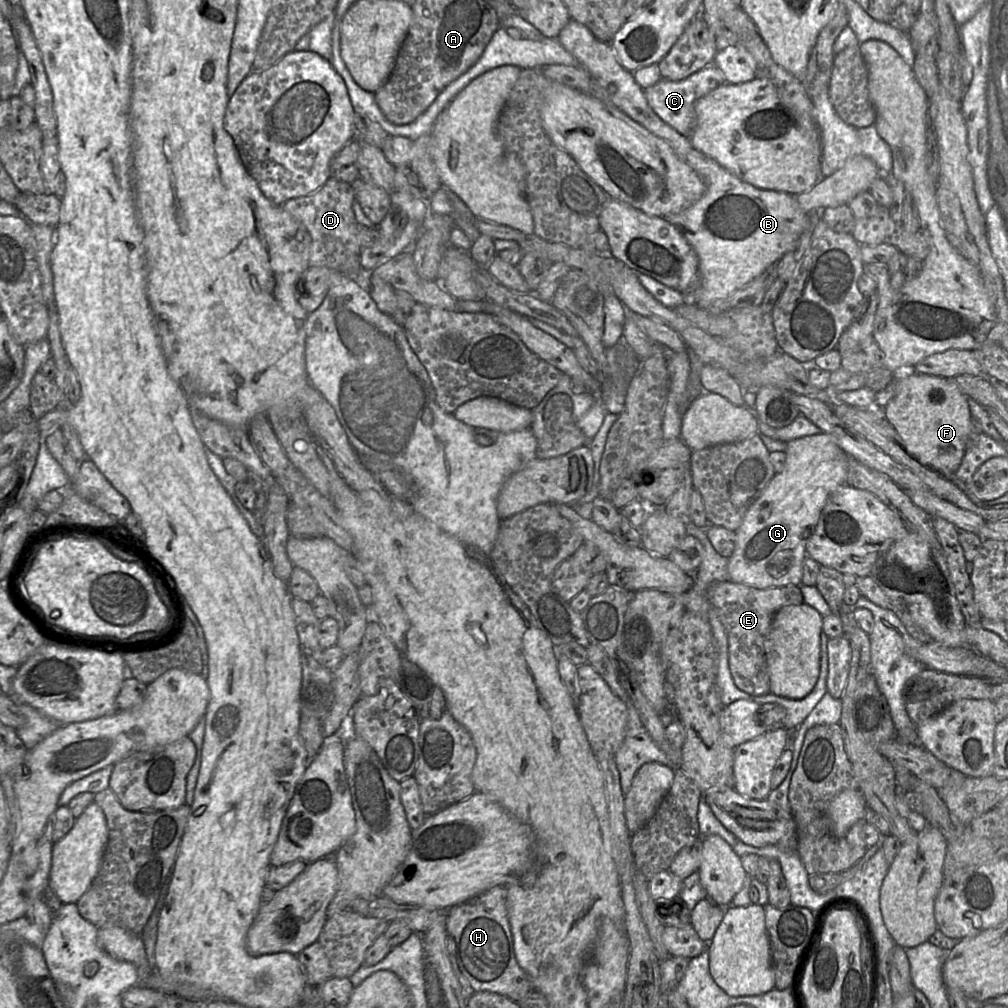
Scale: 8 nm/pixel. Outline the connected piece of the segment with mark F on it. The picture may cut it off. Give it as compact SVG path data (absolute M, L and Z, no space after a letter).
M903 370L894 378L896 396L884 407L884 415L903 441L906 451L920 464L944 475L953 475L964 457L968 439L973 433L973 418L970 414L968 397L961 391L953 378Z

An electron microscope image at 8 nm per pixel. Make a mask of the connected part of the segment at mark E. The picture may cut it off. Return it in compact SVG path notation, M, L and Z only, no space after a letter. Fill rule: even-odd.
M731 581L714 582L707 589L707 598L726 631L729 669L735 685L752 696L770 693L764 641L778 610L804 603L799 586L757 589Z

